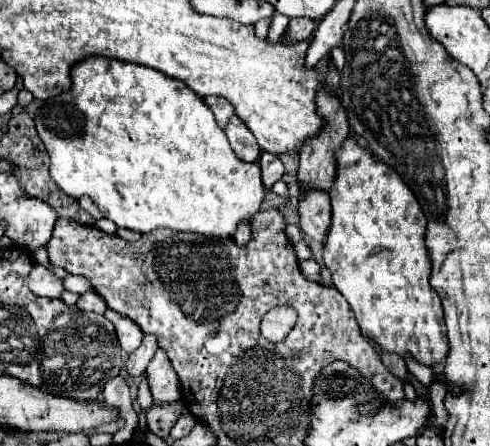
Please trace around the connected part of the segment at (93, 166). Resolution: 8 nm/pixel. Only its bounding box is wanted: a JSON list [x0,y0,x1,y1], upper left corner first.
[33,56,265,236]

